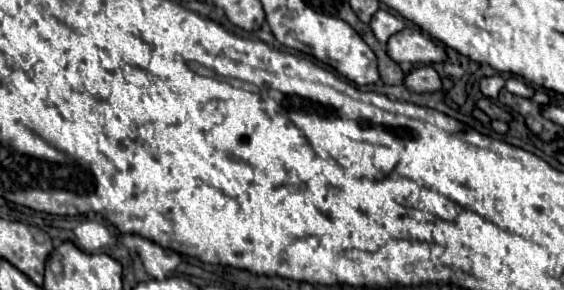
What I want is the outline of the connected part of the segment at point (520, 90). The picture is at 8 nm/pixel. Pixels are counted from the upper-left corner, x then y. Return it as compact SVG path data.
M514 76L506 80L506 90L512 92L512 94L516 94L516 96L524 96L524 98L530 98L534 94L534 90L524 80L514 78Z

